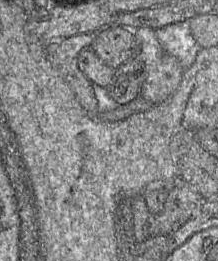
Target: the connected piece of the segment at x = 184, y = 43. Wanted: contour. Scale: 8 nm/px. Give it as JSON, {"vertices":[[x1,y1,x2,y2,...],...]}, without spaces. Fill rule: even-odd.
{"vertices":[[189,19,155,29,155,33,163,50,174,56,184,70,202,49,191,34]]}

